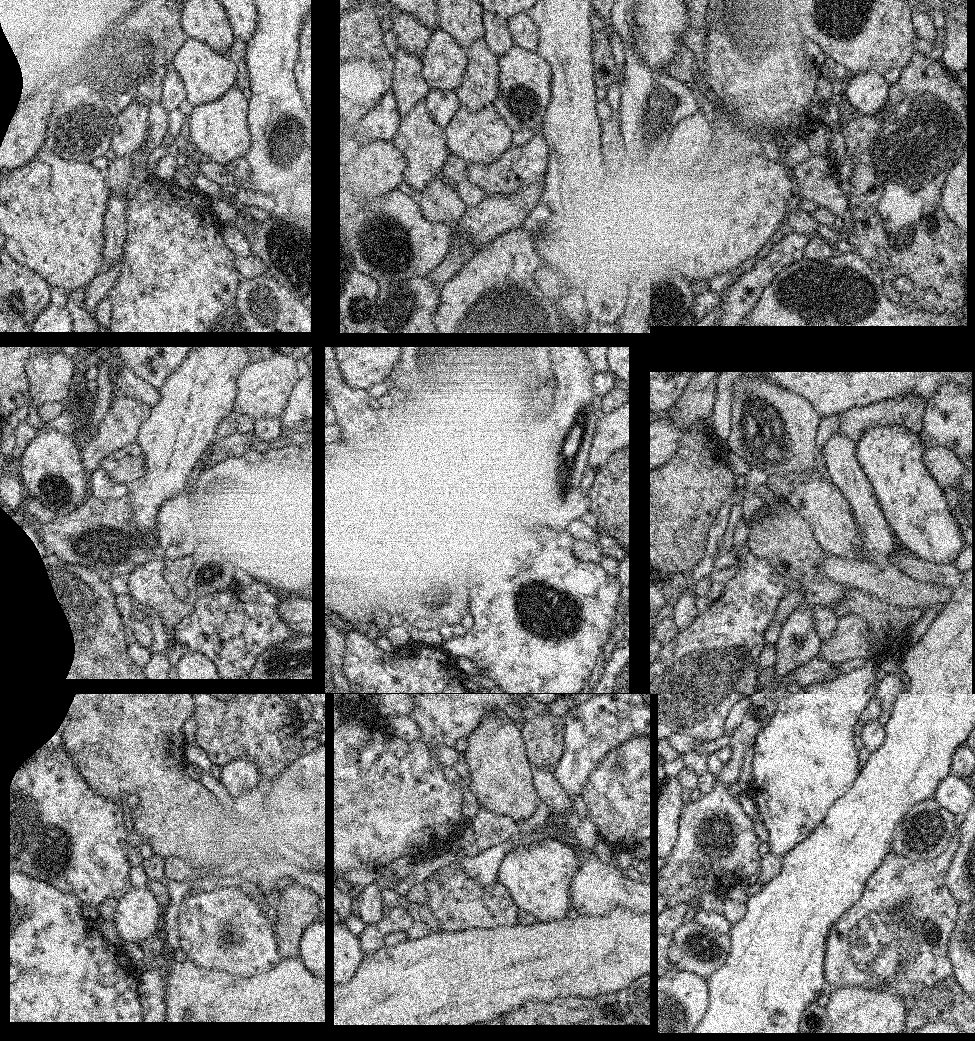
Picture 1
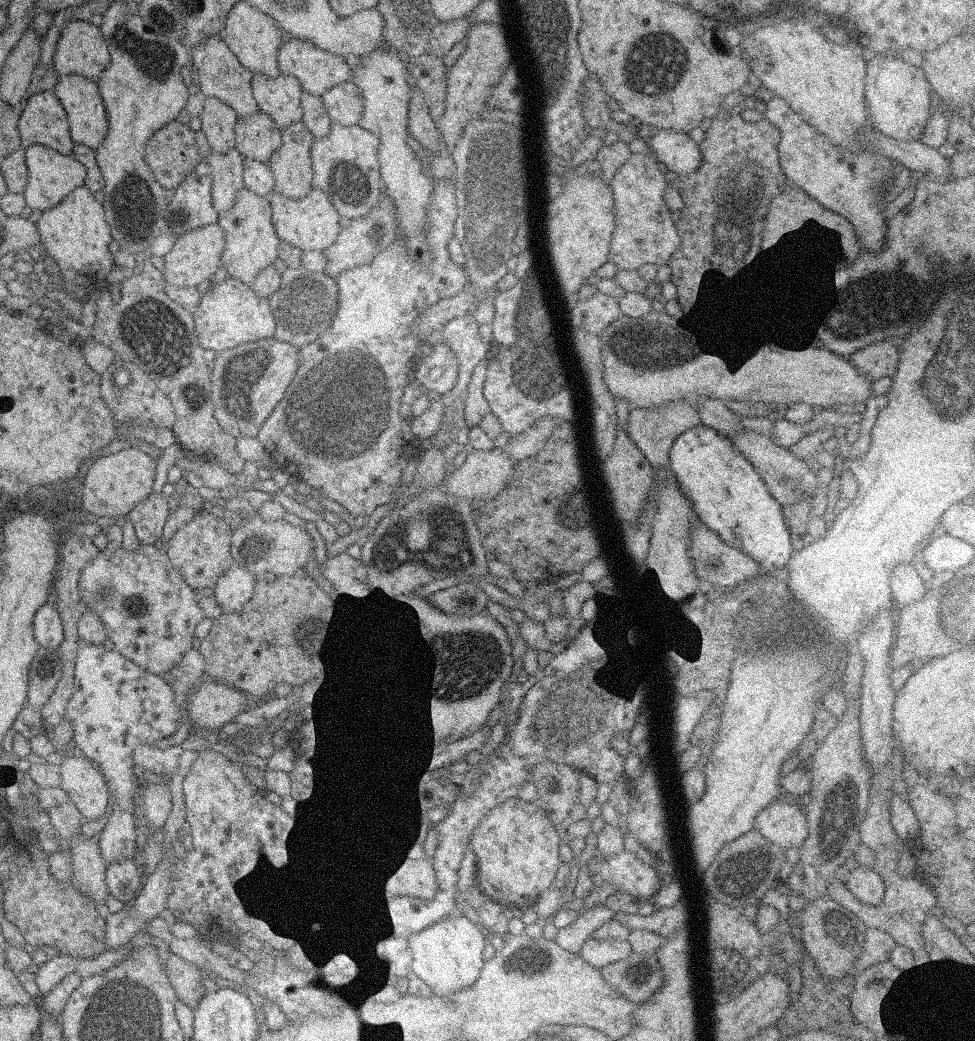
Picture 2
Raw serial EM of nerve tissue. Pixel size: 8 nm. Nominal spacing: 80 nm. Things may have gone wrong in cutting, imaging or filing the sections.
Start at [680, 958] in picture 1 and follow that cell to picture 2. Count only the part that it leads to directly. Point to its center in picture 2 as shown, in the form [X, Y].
[636, 979]

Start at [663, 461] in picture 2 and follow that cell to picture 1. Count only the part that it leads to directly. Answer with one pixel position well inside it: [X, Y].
[907, 411]

